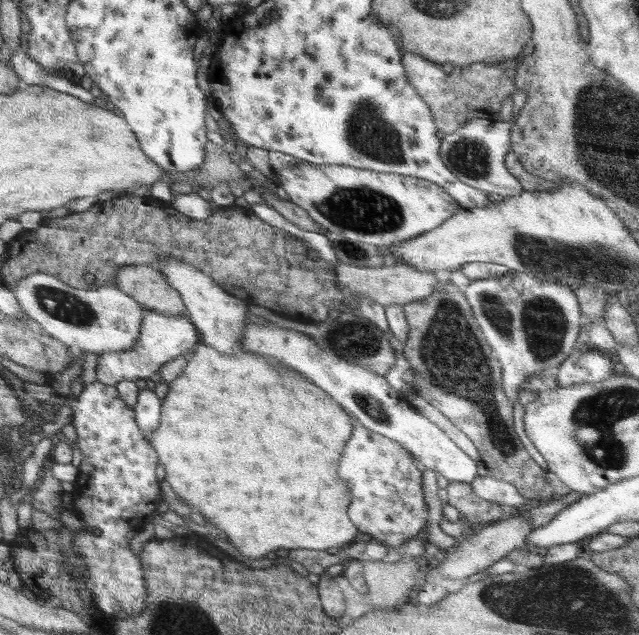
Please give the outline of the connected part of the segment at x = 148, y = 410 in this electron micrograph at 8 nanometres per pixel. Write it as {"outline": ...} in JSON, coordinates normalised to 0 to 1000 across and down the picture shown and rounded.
{"outline":[[[232,611],[219,614],[214,635],[211,635],[208,646],[211,646],[214,671],[221,674],[227,693],[233,698],[236,698],[239,677],[249,669],[252,643],[252,628],[249,628],[243,614]]]}

